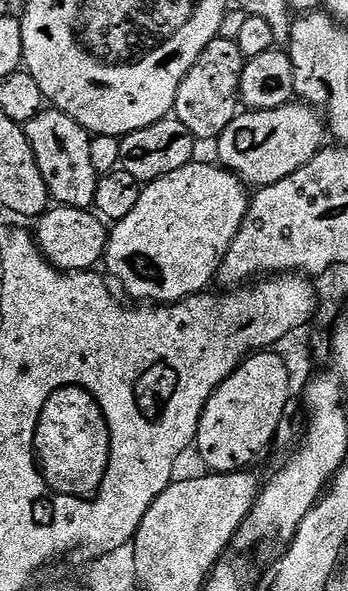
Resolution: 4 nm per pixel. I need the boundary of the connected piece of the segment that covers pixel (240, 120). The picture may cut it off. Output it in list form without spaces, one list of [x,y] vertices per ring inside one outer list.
[[[290,103],[278,109],[238,112],[237,118],[229,124],[227,131],[223,131],[223,135],[215,142],[218,157],[216,160],[253,187],[279,183],[279,179],[287,179],[287,175],[299,171],[299,167],[307,164],[315,154],[326,148],[326,145],[327,122],[325,118],[312,105],[304,103]]]

